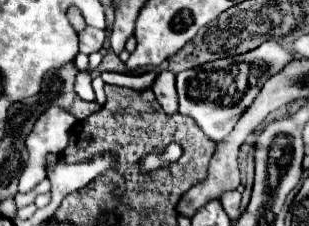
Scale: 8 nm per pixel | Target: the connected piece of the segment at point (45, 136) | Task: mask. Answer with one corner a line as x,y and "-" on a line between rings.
47,108
35,122
25,144
29,162
19,180
19,192
29,192
47,176
47,154
61,154
67,146
67,134
75,118
61,108

